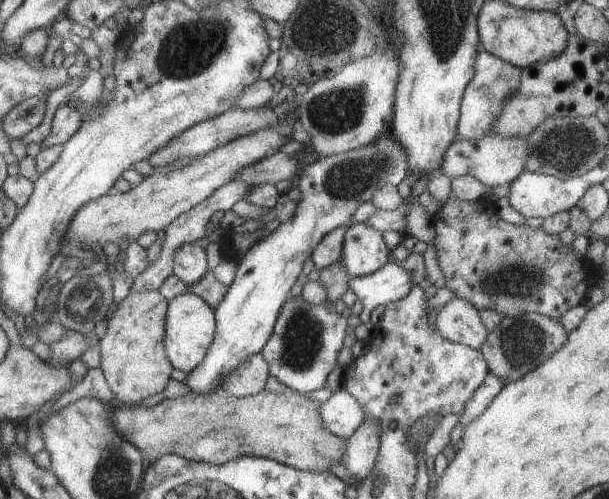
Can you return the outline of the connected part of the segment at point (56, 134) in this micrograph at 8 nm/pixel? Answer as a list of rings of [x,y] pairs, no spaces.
[[[60,104],[53,114],[49,134],[41,140],[35,149],[40,151],[53,145],[62,145],[75,134],[82,121],[83,117],[77,110],[73,110],[71,106]]]

